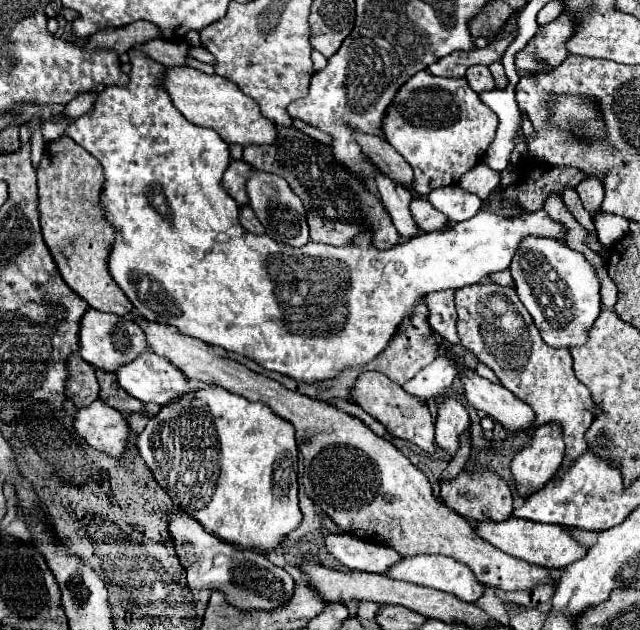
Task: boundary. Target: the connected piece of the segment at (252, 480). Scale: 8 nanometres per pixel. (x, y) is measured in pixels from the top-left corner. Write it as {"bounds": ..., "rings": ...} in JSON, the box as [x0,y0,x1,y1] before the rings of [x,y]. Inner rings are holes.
{"bounds":[135,384,301,552],"rings":[[[209,384],[197,392],[183,394],[165,404],[159,414],[151,416],[143,432],[135,436],[135,448],[173,500],[173,506],[185,510],[185,514],[197,518],[205,530],[227,542],[271,552],[301,522],[297,506],[299,450],[295,428],[261,402],[249,402],[221,386]]]}

